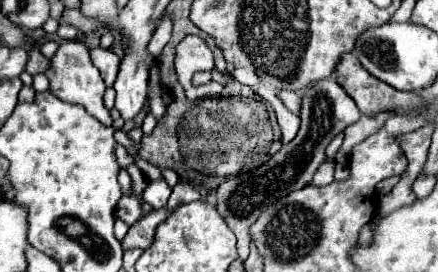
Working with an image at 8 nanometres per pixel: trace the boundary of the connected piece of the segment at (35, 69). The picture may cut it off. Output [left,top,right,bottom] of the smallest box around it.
[26,50,48,76]

